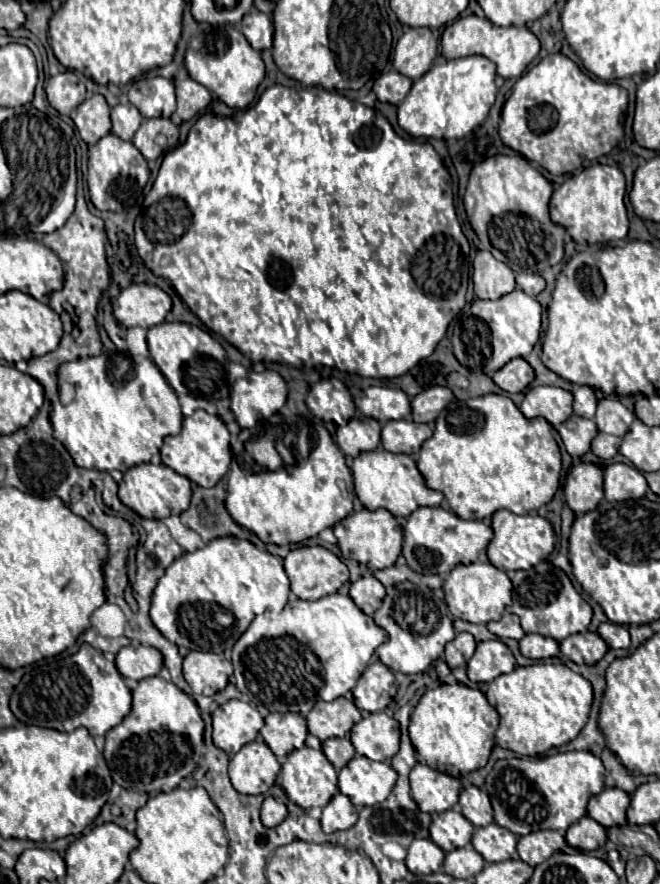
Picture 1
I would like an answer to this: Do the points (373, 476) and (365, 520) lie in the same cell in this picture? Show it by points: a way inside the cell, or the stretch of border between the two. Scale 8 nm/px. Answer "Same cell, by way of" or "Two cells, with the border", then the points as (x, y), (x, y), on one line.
Two cells, with the border (364, 507), (367, 508), (367, 510), (372, 511), (384, 508), (385, 510), (388, 510), (391, 514), (393, 514), (394, 517), (399, 519)

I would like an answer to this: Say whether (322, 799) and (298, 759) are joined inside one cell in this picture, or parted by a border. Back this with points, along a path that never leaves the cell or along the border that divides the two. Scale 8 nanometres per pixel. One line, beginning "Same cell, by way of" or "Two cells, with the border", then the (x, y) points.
Same cell, by way of (317, 775)

